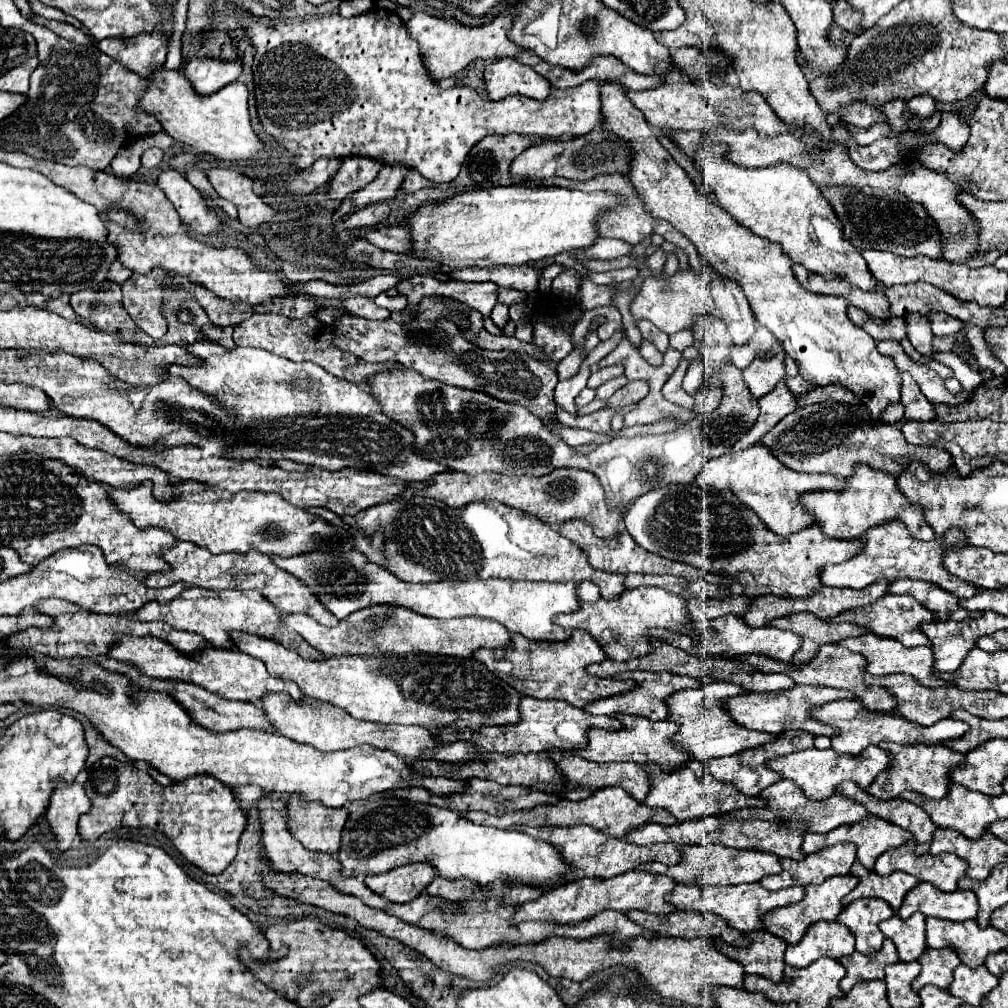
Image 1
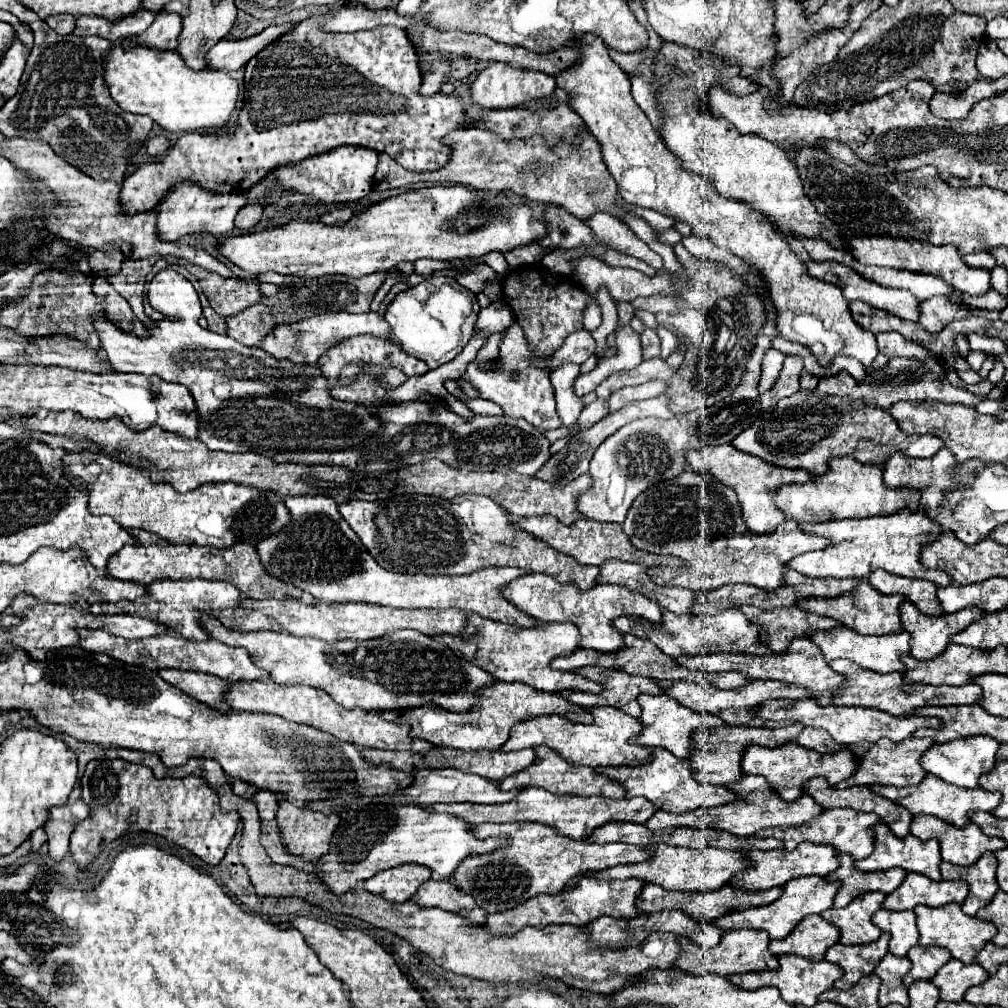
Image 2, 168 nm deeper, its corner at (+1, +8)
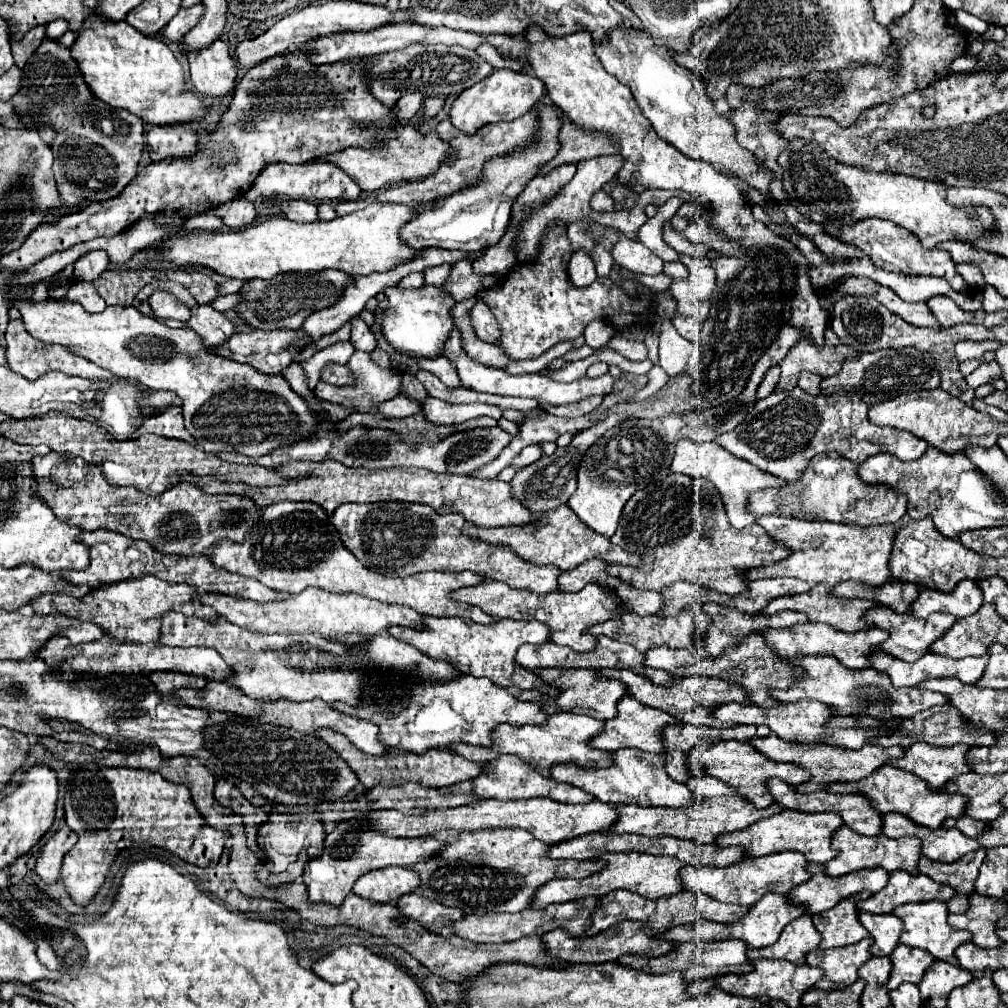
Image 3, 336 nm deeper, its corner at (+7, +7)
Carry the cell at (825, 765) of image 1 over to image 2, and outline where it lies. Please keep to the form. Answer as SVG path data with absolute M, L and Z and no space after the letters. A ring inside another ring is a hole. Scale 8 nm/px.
M785 744L785 746L777 746L777 748L753 746L753 748L749 748L749 752L745 752L743 768L747 774L765 776L769 780L769 784L779 792L779 796L783 800L791 802L791 800L797 800L799 796L803 796L805 782L815 776L827 778L829 784L839 784L841 780L847 780L859 768L859 760L847 748L843 748L835 754L819 754L819 752L815 752L811 748L803 748L799 744Z

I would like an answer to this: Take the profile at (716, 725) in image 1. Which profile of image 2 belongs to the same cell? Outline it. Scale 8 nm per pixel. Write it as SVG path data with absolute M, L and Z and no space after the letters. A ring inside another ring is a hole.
M641 694L641 722L645 724L645 732L641 732L641 736L637 736L637 744L645 744L645 746L659 746L669 750L671 754L675 754L677 758L689 758L693 752L693 734L697 732L697 728L703 726L727 726L723 720L719 720L717 716L709 716L709 714L701 714L695 712L683 704L679 704L675 698L667 696L667 694Z

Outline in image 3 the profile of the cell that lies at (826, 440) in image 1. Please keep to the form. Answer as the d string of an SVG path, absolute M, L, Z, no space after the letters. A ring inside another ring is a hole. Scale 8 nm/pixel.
M799 387L789 391L777 389L769 397L759 399L743 423L725 435L719 435L715 441L735 457L785 481L795 481L819 453L837 451L853 463L863 463L877 453L891 453L901 461L915 461L927 449L927 443L907 431L869 423L867 405L847 391L811 397Z

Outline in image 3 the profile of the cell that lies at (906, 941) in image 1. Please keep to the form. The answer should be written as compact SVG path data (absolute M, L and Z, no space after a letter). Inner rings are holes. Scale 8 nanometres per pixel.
M859 913L857 919L869 931L869 935L873 937L871 955L873 957L891 955L893 949L899 943L899 933L903 931L903 921L899 921L893 913L889 913L889 915Z

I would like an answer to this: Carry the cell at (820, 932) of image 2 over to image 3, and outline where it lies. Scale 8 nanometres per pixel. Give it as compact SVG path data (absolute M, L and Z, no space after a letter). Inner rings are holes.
M805 913L799 919L791 921L783 931L781 937L777 939L777 943L773 943L771 947L763 947L763 949L749 949L747 951L747 959L783 959L783 961L791 961L795 965L803 965L805 963L805 955L813 949L819 947L819 933L811 921L811 917Z

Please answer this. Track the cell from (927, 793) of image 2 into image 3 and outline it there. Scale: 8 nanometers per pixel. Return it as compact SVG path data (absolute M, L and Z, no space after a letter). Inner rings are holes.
M883 765L875 773L871 773L869 777L861 779L859 783L861 783L861 787L857 793L867 797L875 811L879 811L879 813L897 811L897 813L909 817L913 823L929 827L929 829L937 829L949 817L963 815L965 797L959 797L957 793L931 791L931 789L927 789L927 783L923 783L917 777L911 777L911 773L903 773L891 765Z

